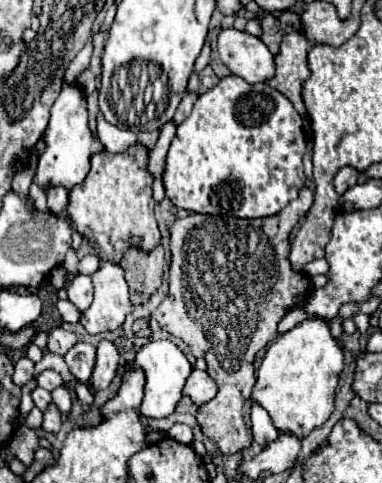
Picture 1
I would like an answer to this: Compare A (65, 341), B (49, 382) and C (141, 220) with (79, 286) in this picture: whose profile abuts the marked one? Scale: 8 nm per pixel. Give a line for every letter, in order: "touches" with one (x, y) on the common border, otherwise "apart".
A: apart
B: apart
C: apart

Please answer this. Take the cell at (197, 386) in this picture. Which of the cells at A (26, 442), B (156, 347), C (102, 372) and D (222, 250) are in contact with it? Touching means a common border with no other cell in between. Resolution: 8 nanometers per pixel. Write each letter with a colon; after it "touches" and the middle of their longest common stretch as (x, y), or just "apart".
A: apart
B: touches (187, 378)
C: apart
D: touches (215, 385)

